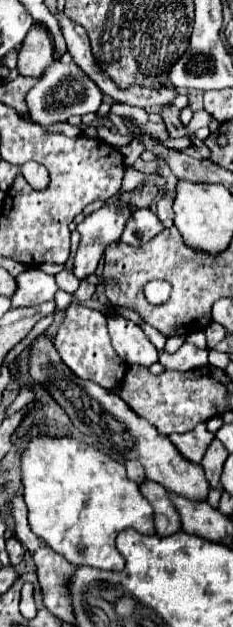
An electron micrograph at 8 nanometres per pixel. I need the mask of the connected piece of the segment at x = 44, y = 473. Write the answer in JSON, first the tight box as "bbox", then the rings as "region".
{"bbox":[21,435,153,571],"region":[[[37,435],[33,437],[25,451],[21,453],[21,481],[23,497],[29,511],[29,525],[37,537],[45,539],[53,551],[61,553],[73,565],[91,565],[99,569],[121,571],[125,565],[123,557],[115,549],[115,537],[123,529],[135,529],[145,535],[153,535],[153,509],[149,509],[147,499],[139,493],[137,483],[129,481],[125,467],[105,455],[103,451],[77,441],[73,437],[55,437],[55,435]]]}

